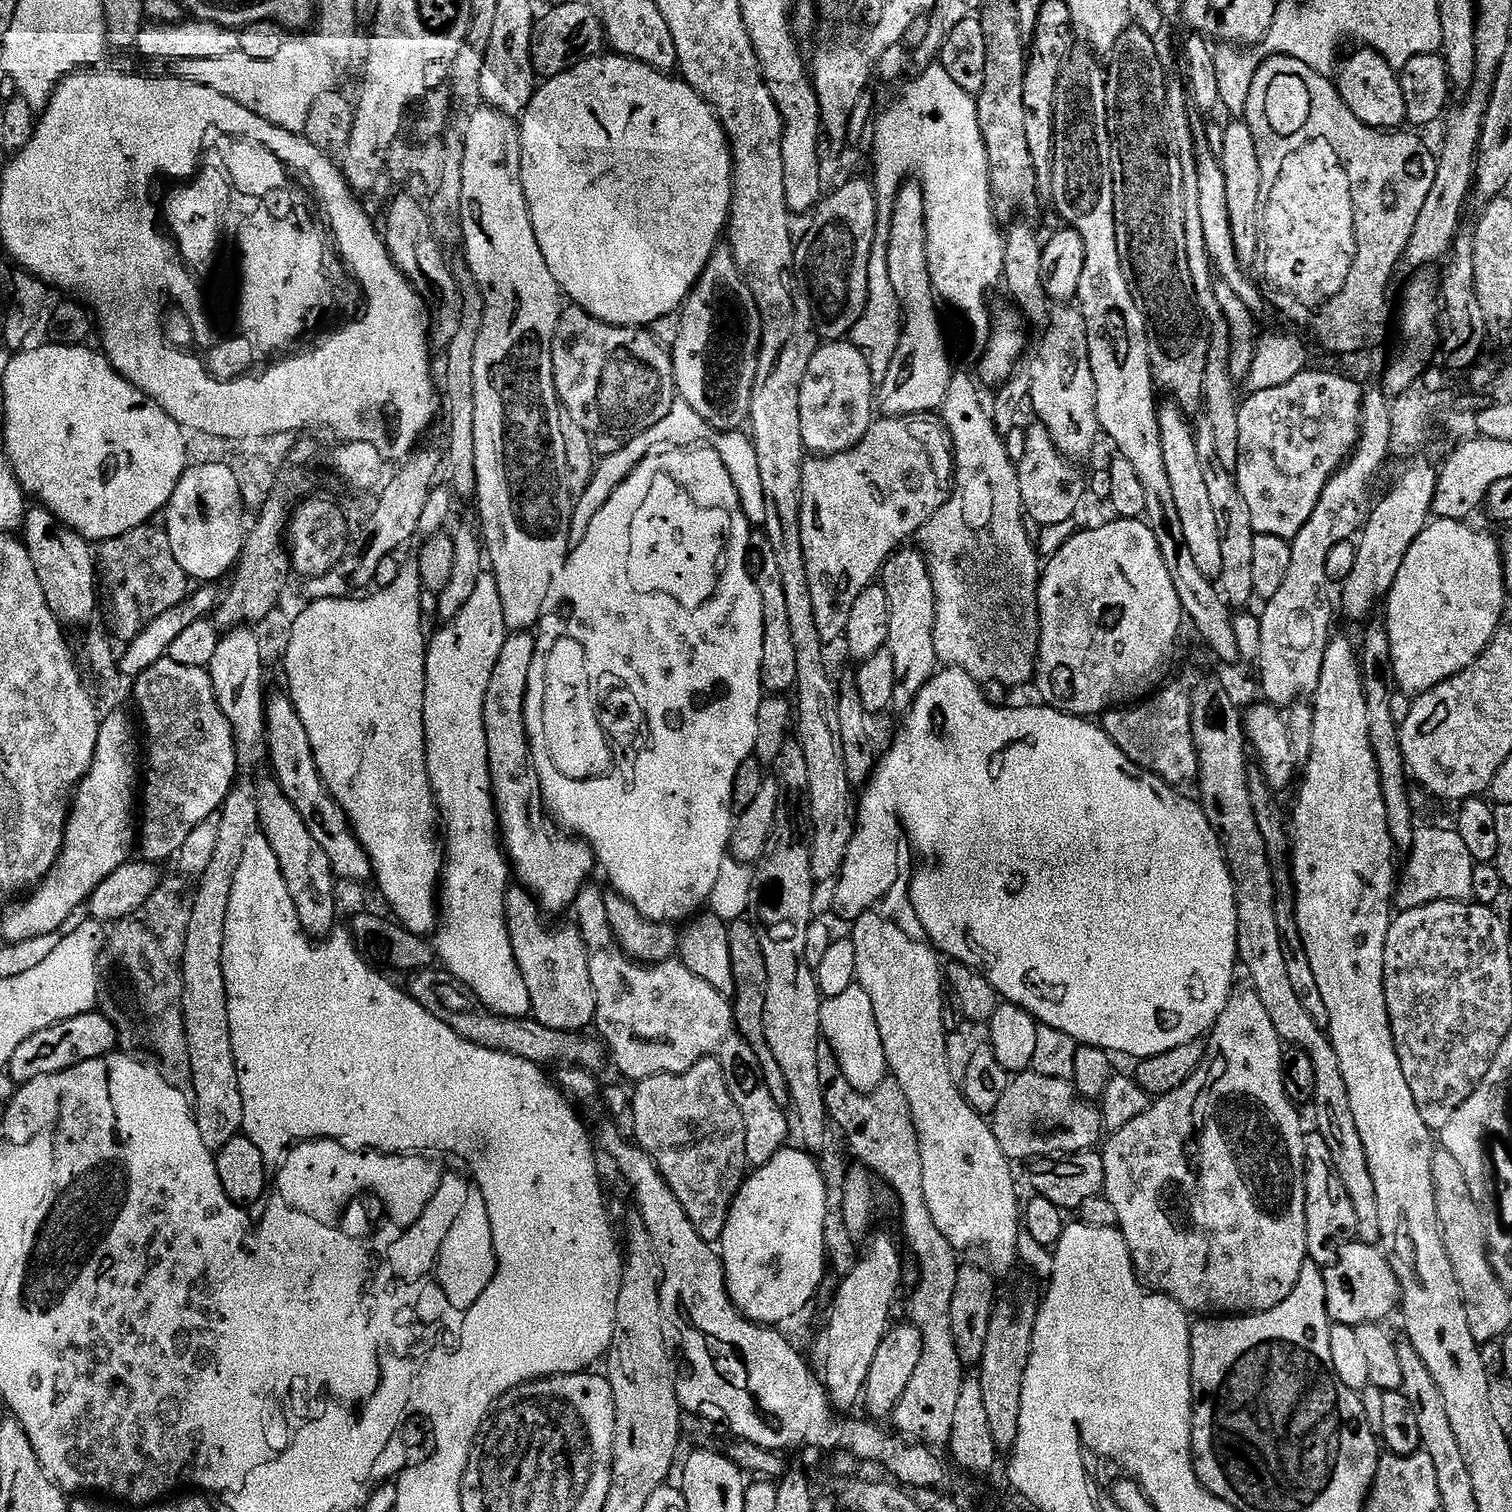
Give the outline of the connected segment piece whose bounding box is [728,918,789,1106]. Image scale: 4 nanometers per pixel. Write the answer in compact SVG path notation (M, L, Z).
M751 919L733 920L728 924L730 961L733 967L736 993L732 1012L736 1016L736 1029L740 1037L749 1044L762 1066L762 1074L766 1078L766 1086L770 1086L770 1094L774 1094L774 1102L784 1106L789 1103L786 1078L782 1078L782 1070L778 1070L778 1061L770 1054L770 1046L764 1037L764 1002L766 990L766 958L762 954L760 939L756 937L756 925Z

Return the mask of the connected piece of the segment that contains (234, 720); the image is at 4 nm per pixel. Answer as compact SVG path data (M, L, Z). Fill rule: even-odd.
M248 626L233 628L221 635L218 650L214 650L214 658L210 658L207 669L214 682L214 694L218 698L218 706L222 706L222 714L232 727L236 743L236 763L252 764L263 757L266 752L266 733L264 731L264 656L260 653L260 640L253 629Z

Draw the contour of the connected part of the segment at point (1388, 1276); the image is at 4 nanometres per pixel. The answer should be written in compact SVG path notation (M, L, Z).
M1353 1242L1346 1245L1338 1262L1324 1268L1324 1281L1328 1319L1332 1324L1345 1324L1355 1329L1362 1324L1379 1324L1387 1321L1387 1316L1402 1304L1398 1278L1388 1257L1375 1244Z

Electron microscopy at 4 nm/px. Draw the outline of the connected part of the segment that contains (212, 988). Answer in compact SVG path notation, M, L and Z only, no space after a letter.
M243 782L233 784L218 815L218 842L214 845L210 866L206 866L198 878L197 884L200 885L196 888L196 897L190 900L186 954L179 965L184 1029L190 1050L194 1115L202 1142L213 1150L219 1150L230 1142L230 1138L241 1135L244 1126L240 1075L230 1038L230 1010L226 998L226 974L222 970L222 946L226 938L226 910L230 910L234 877L238 875L238 866L242 866L246 842L260 823L257 785Z

